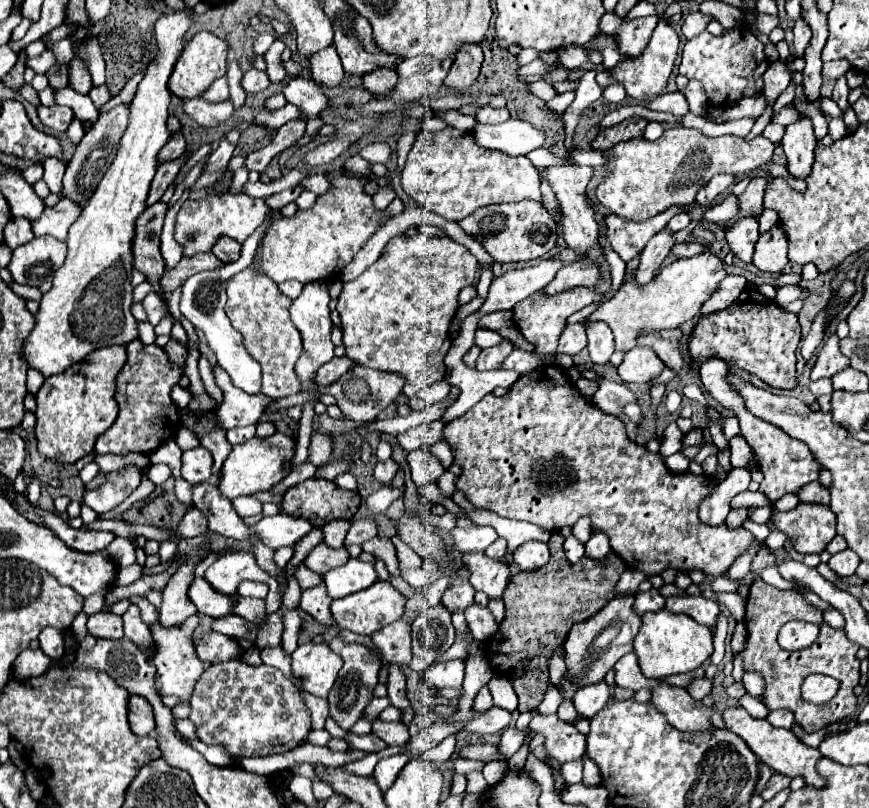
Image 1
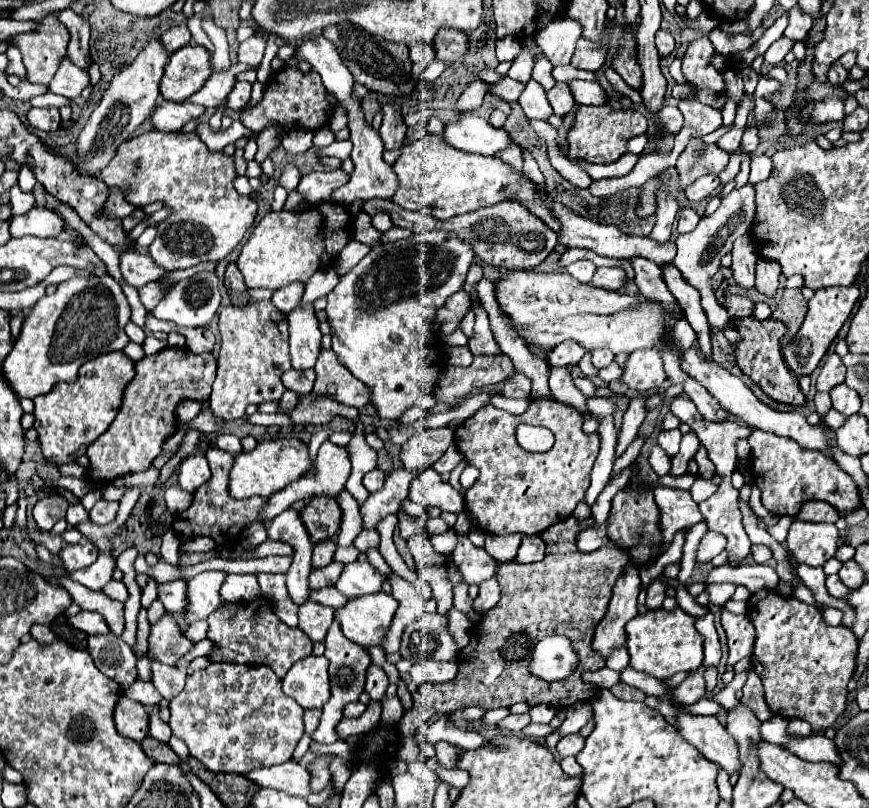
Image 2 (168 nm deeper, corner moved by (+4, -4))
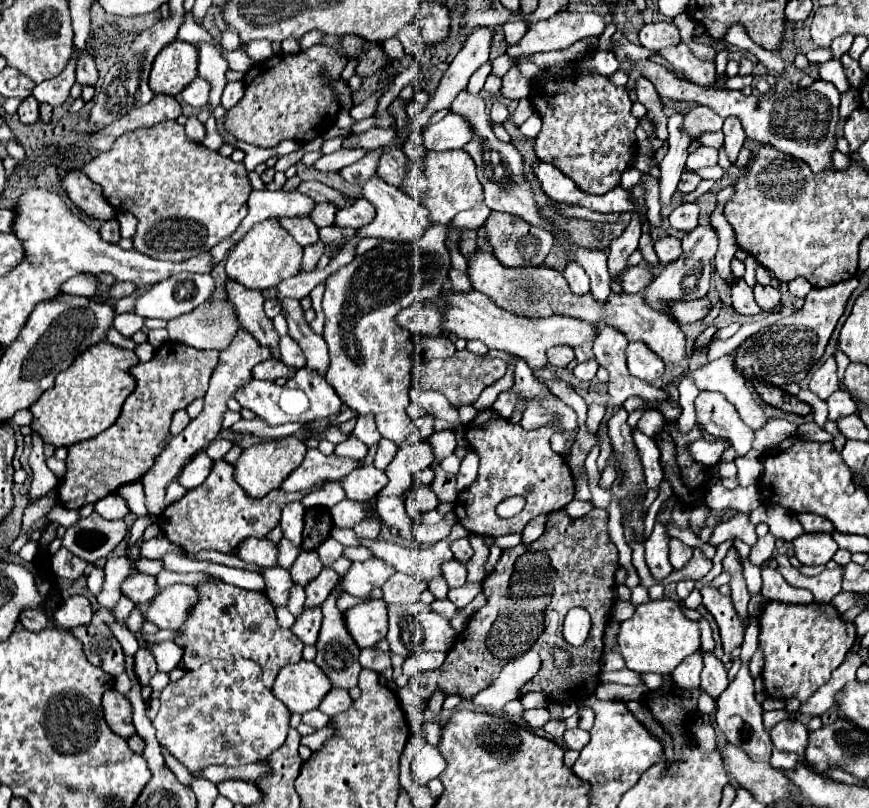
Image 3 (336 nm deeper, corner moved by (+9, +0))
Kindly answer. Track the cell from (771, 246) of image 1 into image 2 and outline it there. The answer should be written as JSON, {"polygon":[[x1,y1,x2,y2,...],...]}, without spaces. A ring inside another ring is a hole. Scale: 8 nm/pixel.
{"polygon":[[758,260,756,262,756,290,768,298,776,294,780,278,780,266,774,260]]}

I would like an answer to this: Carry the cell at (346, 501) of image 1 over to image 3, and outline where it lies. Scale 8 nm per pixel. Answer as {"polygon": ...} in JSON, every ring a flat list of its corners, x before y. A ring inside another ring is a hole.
{"polygon":[[309,508,305,512,305,530,303,530,303,550,319,548,333,528,333,518,325,508]]}

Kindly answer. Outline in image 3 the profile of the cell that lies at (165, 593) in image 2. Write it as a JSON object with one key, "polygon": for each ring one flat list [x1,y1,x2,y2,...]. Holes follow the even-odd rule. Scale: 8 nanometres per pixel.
{"polygon":[[147,574,129,576,129,578,121,584,121,592,123,592,125,596,129,596,135,604,149,604,149,602,159,594,157,578,155,578,155,576,147,576]]}

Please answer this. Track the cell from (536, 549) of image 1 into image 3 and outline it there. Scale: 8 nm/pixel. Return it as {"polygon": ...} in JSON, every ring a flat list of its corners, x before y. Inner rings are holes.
{"polygon":[[537,516,535,520,531,520,525,530,521,532,521,542,523,544,533,544,541,534,543,534,543,528,545,528,545,522,547,522,547,516]]}

